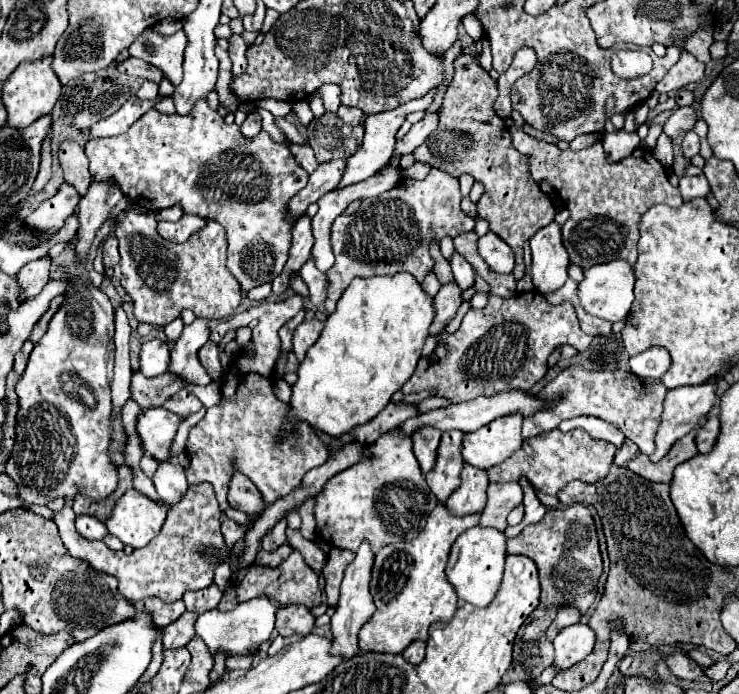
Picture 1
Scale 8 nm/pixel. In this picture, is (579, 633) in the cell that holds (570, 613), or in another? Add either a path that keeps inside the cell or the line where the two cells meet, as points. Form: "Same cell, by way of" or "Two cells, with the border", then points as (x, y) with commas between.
Two cells, with the border (553, 641), (564, 628), (577, 624), (580, 621)

